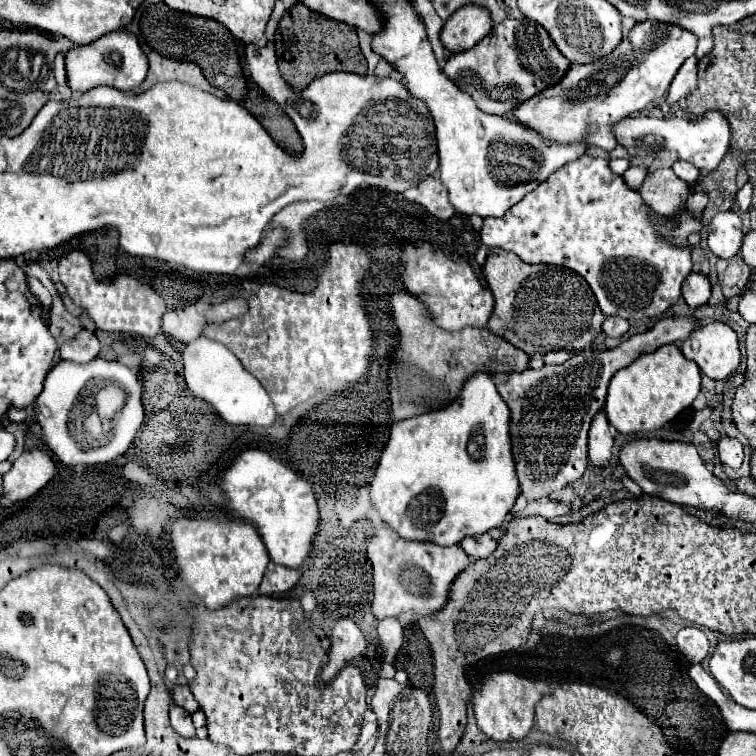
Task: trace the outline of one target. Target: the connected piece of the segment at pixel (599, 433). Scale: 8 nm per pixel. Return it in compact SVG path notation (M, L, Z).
M599 412L589 430L589 464L595 472L601 472L609 464L613 450L613 428L607 422L607 416Z

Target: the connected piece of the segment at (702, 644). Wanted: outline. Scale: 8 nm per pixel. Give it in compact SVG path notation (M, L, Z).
M685 626L677 634L677 646L691 664L699 664L709 654L709 640L697 626Z

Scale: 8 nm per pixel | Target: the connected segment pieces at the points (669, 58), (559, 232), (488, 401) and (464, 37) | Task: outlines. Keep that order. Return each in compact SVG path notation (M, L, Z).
M657 20L637 22L609 56L603 56L593 64L571 64L559 84L523 102L513 112L513 118L559 144L587 140L589 144L611 152L617 146L613 124L643 110L649 102L663 98L677 70L695 54L695 48L697 36L677 24Z
M585 154L553 172L503 218L485 218L479 234L485 246L515 252L527 264L557 264L575 270L595 292L605 316L641 320L665 314L681 298L681 284L693 266L691 248L681 248L665 238L649 212L653 210L643 202L641 194L629 188L623 176L611 172L609 160Z
M485 372L467 380L461 396L451 406L395 422L371 482L371 502L383 522L405 540L433 542L439 546L453 546L465 536L477 536L491 528L499 528L517 496L519 482L509 442L509 408L495 390L493 378Z
M463 6L441 28L441 42L449 52L463 52L485 38L491 28L493 22L485 8Z

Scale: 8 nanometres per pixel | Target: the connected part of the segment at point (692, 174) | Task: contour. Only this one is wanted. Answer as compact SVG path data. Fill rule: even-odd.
M676 161L672 169L675 174L683 181L687 182L687 184L695 184L695 182L699 180L699 176L701 176L701 172L699 172L693 164L685 161Z

